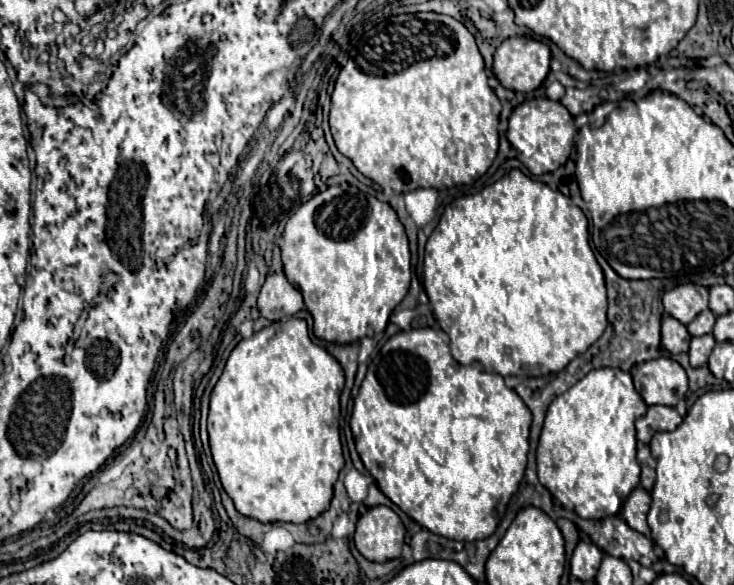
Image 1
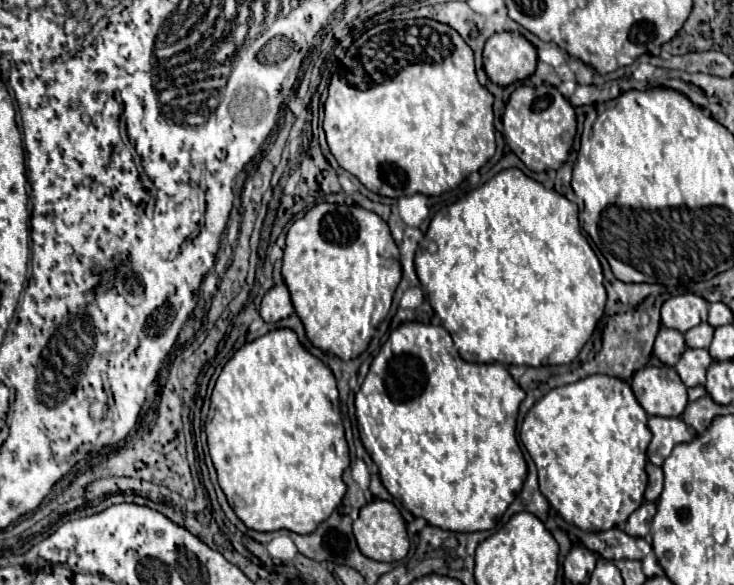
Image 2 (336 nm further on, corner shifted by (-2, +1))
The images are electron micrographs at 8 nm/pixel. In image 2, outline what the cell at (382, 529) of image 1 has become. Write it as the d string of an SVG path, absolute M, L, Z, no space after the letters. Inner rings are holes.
M374 499L372 503L368 503L360 509L358 519L354 521L354 537L358 541L360 551L374 561L400 561L406 557L408 547L410 547L406 523L404 523L400 511L396 509L394 503L382 501L382 499Z

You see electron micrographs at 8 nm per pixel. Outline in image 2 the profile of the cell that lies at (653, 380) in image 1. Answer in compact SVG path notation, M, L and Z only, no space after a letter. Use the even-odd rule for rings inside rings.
M648 365L636 371L632 391L650 417L680 417L688 405L686 385L682 385L674 367Z

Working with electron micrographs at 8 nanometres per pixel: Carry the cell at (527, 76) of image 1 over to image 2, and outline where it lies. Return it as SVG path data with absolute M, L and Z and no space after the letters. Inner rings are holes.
M518 31L494 33L484 47L484 69L492 83L512 85L536 71L536 47Z

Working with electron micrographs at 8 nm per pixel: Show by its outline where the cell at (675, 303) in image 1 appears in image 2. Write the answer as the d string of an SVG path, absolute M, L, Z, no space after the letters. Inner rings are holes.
M694 293L670 297L662 305L662 323L680 333L686 333L688 329L706 321L706 315L708 315L708 303Z

